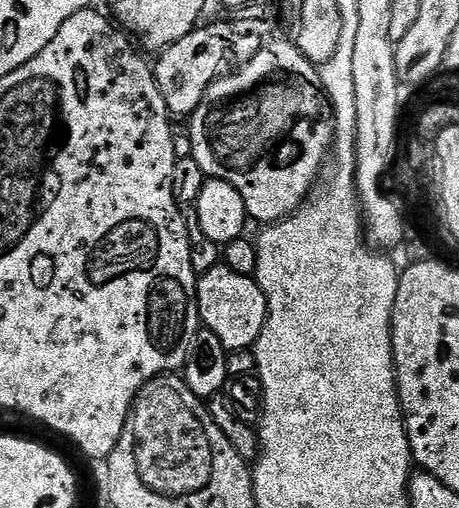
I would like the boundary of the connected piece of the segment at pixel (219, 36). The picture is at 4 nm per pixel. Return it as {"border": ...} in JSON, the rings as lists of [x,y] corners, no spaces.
{"border":[[[216,23],[213,27],[197,26],[182,41],[170,45],[159,52],[157,63],[154,63],[156,84],[162,93],[162,101],[166,101],[169,116],[184,115],[190,117],[198,109],[198,105],[206,97],[208,87],[216,82],[221,74],[220,66],[224,58],[232,51],[232,38],[236,31],[228,23]]]}

